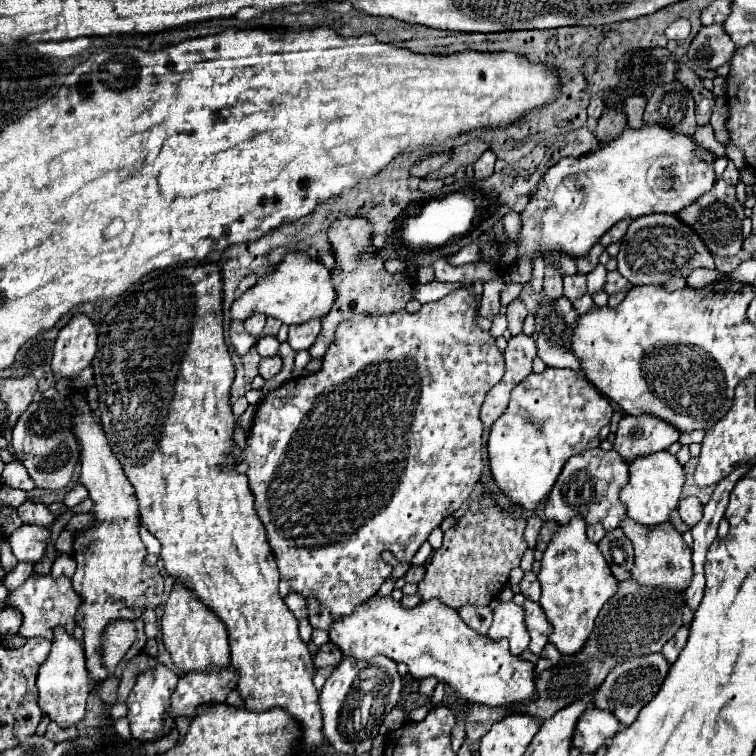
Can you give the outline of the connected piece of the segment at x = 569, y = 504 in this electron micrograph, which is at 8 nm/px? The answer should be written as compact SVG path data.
M593 448L571 456L545 502L545 518L567 526L573 516L581 516L587 526L601 524L607 532L613 532L621 524L623 516L627 516L627 508L619 500L619 492L627 486L627 482L629 466L615 450L605 452L601 448Z

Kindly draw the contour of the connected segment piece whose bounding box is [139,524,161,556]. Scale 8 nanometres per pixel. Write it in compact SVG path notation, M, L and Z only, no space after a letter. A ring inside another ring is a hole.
M139 524L139 534L141 534L141 540L143 540L143 544L145 544L145 548L147 548L147 552L149 554L155 554L155 556L159 556L159 540L151 534L151 532L147 532L147 528L143 526L143 524Z

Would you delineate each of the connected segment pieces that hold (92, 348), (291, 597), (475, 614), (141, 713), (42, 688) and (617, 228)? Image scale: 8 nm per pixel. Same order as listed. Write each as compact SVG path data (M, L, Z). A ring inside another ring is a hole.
M75 314L71 322L61 328L55 346L51 370L61 378L75 378L85 370L97 352L97 330L85 314Z
M291 592L291 594L285 596L285 604L295 614L297 620L305 620L307 618L307 602L305 602L305 598L301 598L295 592Z
M467 606L467 608L461 608L459 614L461 614L463 622L465 622L469 628L473 628L473 630L477 630L477 632L481 632L481 634L487 634L487 630L489 630L489 626L491 626L491 620L493 620L493 618L491 618L491 616L493 616L491 608Z
M157 662L155 666L137 674L135 686L127 698L127 720L131 724L131 734L137 740L151 742L161 732L167 734L171 722L167 720L167 724L165 724L165 710L169 710L169 706L171 706L171 694L173 694L173 688L177 686L177 680L179 680L179 676L161 662Z
M57 630L57 636L53 638L51 652L47 660L41 664L37 674L37 690L39 690L39 706L43 714L49 716L49 720L57 722L61 728L75 726L85 718L85 704L89 696L89 674L85 668L85 654L83 646L69 636L67 632Z
M621 220L621 222L617 222L599 242L601 242L603 246L609 246L609 244L613 244L613 242L619 242L619 240L625 236L625 232L627 232L629 222L631 222L631 220Z

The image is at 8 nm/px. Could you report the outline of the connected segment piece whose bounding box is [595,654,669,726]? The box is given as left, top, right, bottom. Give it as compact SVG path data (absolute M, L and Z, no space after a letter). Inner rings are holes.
M645 654L639 658L625 660L621 664L617 664L613 668L613 672L609 672L605 682L597 690L595 706L603 708L603 710L611 710L619 718L621 724L629 726L635 722L641 708L659 692L667 672L669 672L669 662L661 654Z

